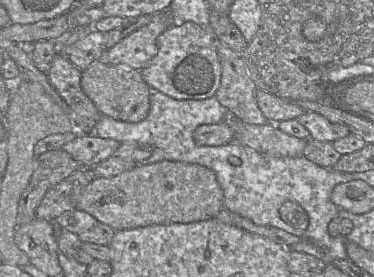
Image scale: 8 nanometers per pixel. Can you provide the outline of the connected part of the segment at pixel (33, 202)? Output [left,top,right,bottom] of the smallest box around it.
[17,149,83,225]

